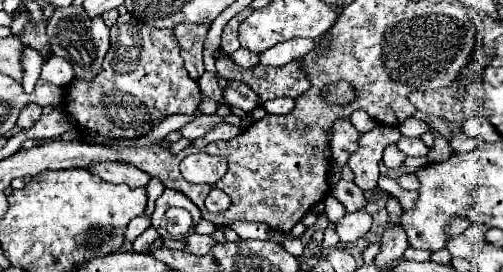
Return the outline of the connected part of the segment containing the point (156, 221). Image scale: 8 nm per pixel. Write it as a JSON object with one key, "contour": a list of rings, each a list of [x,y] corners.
{"contour":[[[166,188],[166,190],[164,190],[164,194],[156,200],[156,208],[154,208],[154,214],[152,214],[152,226],[160,232],[160,236],[162,236],[162,238],[170,238],[170,234],[168,234],[166,230],[162,230],[162,228],[160,228],[160,220],[164,218],[164,212],[166,212],[168,208],[172,208],[172,206],[178,206],[178,208],[188,210],[188,212],[190,212],[190,216],[192,216],[192,220],[194,220],[194,224],[200,220],[200,210],[196,208],[196,204],[192,204],[184,194],[176,192],[176,190]]]}

